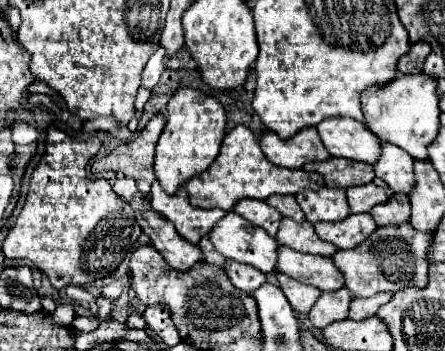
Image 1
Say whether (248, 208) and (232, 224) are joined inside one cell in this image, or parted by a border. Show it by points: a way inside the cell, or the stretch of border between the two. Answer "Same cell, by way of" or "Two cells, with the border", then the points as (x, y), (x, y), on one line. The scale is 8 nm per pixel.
Two cells, with the border (233, 210), (238, 215), (241, 215), (241, 218), (247, 219), (252, 223), (253, 226), (260, 227), (270, 237), (276, 238)

